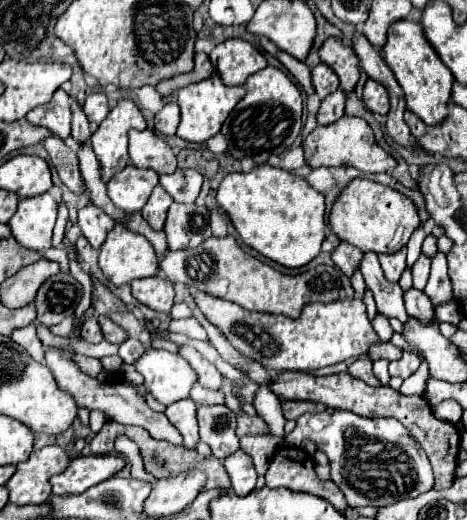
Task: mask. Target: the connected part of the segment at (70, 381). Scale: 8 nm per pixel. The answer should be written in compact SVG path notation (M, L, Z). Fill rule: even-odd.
M48 349L46 351L46 365L50 367L50 371L54 373L54 379L58 381L58 387L60 389L66 389L66 393L70 393L76 401L78 401L78 407L88 407L88 409L100 409L104 411L112 421L118 421L118 423L124 423L124 425L140 425L144 427L154 439L164 439L168 443L182 443L182 435L180 431L166 419L164 413L156 413L152 411L144 397L140 397L136 393L134 387L126 385L126 383L116 383L116 385L102 385L98 379L92 379L88 375L84 375L74 361L70 361L70 355L68 351L62 351L62 349Z

